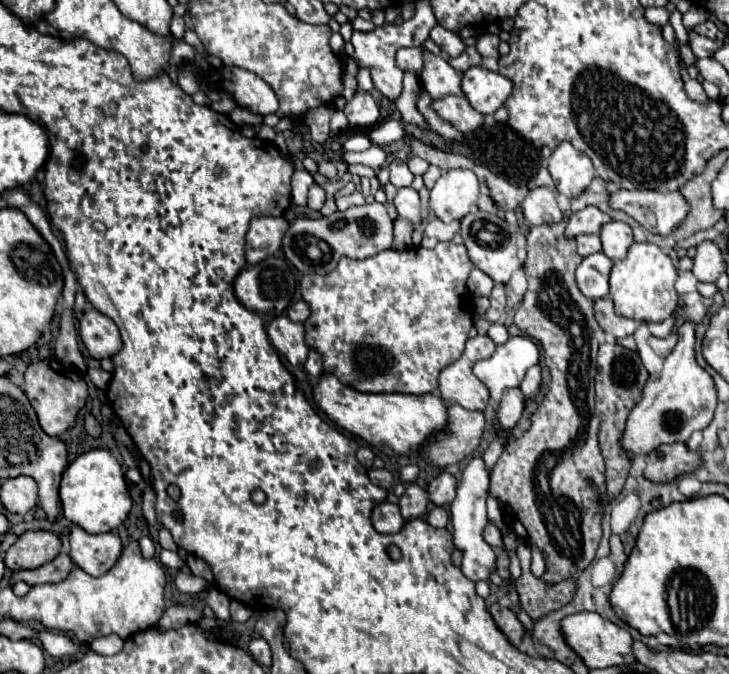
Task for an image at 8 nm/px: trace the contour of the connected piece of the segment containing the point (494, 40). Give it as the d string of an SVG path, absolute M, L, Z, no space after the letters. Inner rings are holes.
M483 34L477 40L477 52L483 58L499 58L499 36L495 34Z

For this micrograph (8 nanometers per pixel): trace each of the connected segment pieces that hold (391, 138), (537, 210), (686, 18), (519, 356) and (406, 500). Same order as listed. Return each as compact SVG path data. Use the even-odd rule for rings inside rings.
M393 118L387 120L387 122L383 122L381 126L377 126L377 128L369 134L369 138L371 138L375 144L379 144L379 146L397 142L397 140L401 140L403 136L405 136L403 124L401 124L399 120L393 120Z
M535 188L523 202L523 216L531 226L539 224L553 224L563 220L563 212L557 206L555 194L551 188Z
M691 6L687 14L683 14L683 24L687 30L693 30L695 24L701 24L709 18L709 12L705 8L699 8L699 6Z
M527 334L509 336L493 356L475 362L473 374L487 386L495 408L507 388L519 388L529 366L537 364L537 344Z
M415 482L407 484L407 490L401 496L399 508L401 508L401 516L405 520L409 520L409 518L421 518L427 512L427 508L429 508L429 494L427 494L427 490L421 488Z

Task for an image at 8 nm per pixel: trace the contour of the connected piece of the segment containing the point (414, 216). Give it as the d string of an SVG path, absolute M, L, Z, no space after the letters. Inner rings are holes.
M399 188L397 196L393 200L399 218L409 220L413 224L421 222L421 214L419 214L419 192L413 188Z

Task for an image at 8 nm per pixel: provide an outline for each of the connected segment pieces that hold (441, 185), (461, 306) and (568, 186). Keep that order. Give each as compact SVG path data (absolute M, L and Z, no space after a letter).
M447 170L431 188L431 210L443 222L461 220L479 196L479 180L471 170Z
M439 242L433 250L383 250L365 260L341 258L337 268L325 276L305 274L301 294L311 306L311 316L305 320L305 342L319 350L325 372L333 372L359 392L427 394L437 388L439 372L461 358L473 326L473 298L465 286L471 268L473 262L463 244Z
M561 142L551 158L549 172L553 176L555 188L567 198L577 198L595 178L595 168L591 160L573 148L571 142Z

